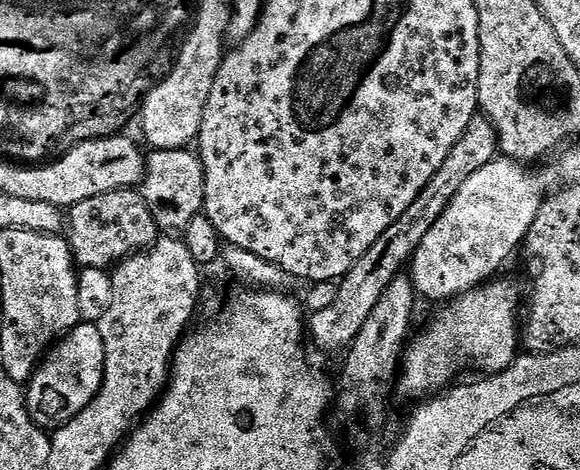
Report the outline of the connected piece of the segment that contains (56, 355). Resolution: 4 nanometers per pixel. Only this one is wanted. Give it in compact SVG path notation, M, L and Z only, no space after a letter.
M81 321L72 331L53 345L37 366L32 381L26 386L26 401L32 419L45 428L59 428L69 422L82 408L92 403L92 397L100 391L104 379L104 341L95 321Z

